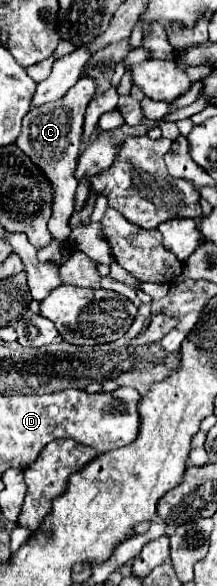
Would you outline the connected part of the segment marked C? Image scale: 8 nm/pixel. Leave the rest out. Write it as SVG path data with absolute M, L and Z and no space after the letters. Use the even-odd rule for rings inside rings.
M80 78L60 100L32 108L22 118L22 132L16 140L16 146L36 164L36 168L44 174L44 178L52 186L52 218L48 222L48 230L60 242L68 240L70 236L68 220L72 216L72 208L74 208L72 202L78 186L74 172L80 156L78 152L80 152L84 114L86 114L88 102L94 96L94 88L96 88L96 82L92 78Z

